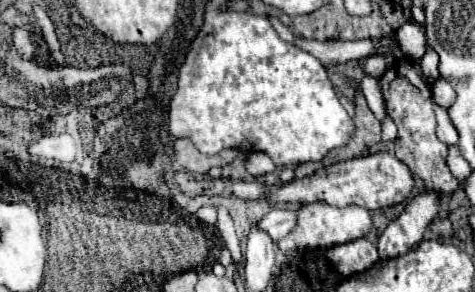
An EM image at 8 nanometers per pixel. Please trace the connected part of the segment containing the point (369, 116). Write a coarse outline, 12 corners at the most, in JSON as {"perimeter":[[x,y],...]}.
{"perimeter":[[354,93],[356,135],[344,147],[344,161],[360,157],[380,141],[380,121],[364,93]]}

